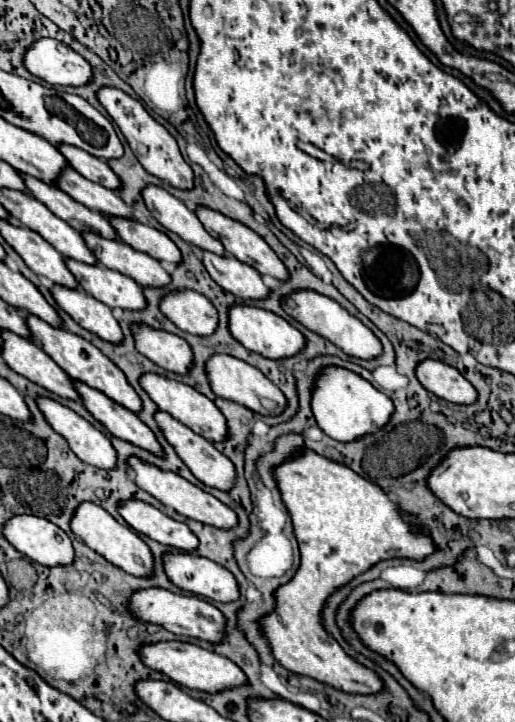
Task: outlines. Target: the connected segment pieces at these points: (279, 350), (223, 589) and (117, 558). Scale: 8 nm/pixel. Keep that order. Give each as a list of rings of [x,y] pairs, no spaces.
[[[232,304],[228,308],[228,328],[230,328],[230,334],[244,348],[258,352],[266,358],[274,358],[274,360],[286,358],[304,348],[304,336],[284,318],[280,318],[278,314],[264,310],[264,308],[256,308],[256,306],[248,306],[248,304]]]
[[[164,552],[162,560],[168,580],[180,590],[218,602],[232,602],[240,596],[234,576],[208,558],[188,552]]]
[[[80,502],[72,514],[70,528],[74,536],[80,538],[88,548],[92,548],[94,552],[104,556],[108,562],[116,564],[118,568],[126,570],[128,574],[146,576],[152,572],[152,554],[150,554],[150,548],[144,544],[144,540],[128,526],[124,528],[122,524],[118,524],[102,506],[94,502]]]

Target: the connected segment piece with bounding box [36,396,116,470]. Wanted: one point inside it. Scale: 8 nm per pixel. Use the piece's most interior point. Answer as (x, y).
(90, 445)

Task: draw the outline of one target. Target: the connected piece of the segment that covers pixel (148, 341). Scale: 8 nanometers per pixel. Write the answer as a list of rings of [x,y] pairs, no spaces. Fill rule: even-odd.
[[[140,322],[130,324],[136,350],[168,372],[184,374],[192,364],[192,350],[188,342],[176,334],[152,328]]]

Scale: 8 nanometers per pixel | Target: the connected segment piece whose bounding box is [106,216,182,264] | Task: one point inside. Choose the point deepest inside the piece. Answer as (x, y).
(137, 234)

